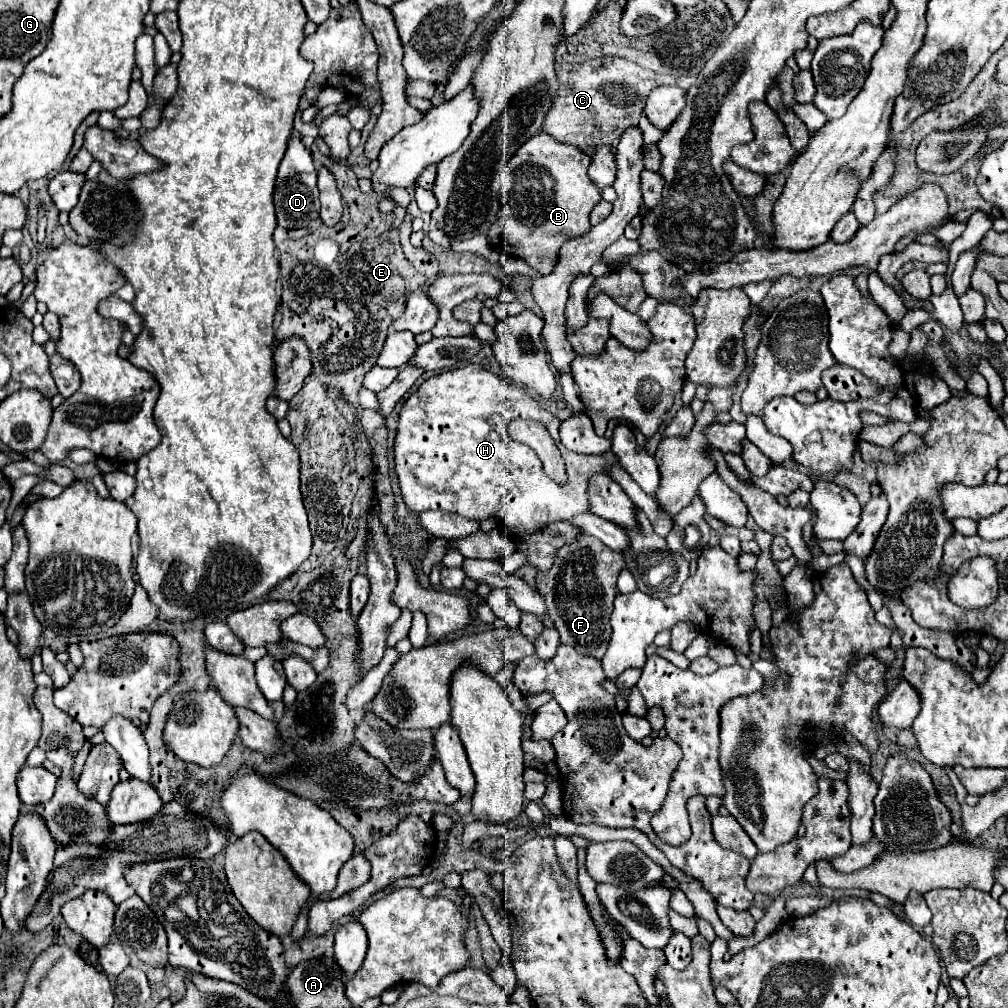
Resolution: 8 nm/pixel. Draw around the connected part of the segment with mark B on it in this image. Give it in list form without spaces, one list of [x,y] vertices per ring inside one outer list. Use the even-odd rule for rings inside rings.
[[[540,132],[532,136],[526,144],[522,144],[516,154],[510,158],[510,162],[502,168],[502,208],[498,212],[498,220],[488,230],[488,242],[498,252],[506,252],[512,256],[524,258],[532,268],[536,268],[542,276],[552,272],[558,250],[566,240],[572,240],[576,236],[582,236],[584,232],[590,232],[590,212],[600,202],[600,190],[592,184],[588,178],[588,166],[590,156],[582,152],[576,146],[568,146],[558,142],[556,138],[548,136],[546,132]]]

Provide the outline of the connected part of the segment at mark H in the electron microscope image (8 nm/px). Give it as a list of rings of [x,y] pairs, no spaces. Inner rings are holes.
[[[470,364],[464,368],[444,370],[438,376],[432,376],[420,384],[416,392],[408,396],[398,420],[398,434],[394,440],[394,460],[396,460],[396,474],[400,482],[402,496],[408,496],[408,508],[416,512],[428,510],[444,510],[456,512],[460,516],[472,520],[486,520],[488,516],[498,514],[502,528],[514,536],[532,534],[544,528],[548,522],[556,518],[572,518],[576,514],[590,512],[588,500],[588,480],[594,474],[608,474],[612,462],[616,462],[614,452],[604,452],[600,456],[584,456],[570,452],[558,436],[560,420],[544,410],[536,398],[528,394],[528,390],[520,386],[508,386],[504,380],[478,364]],[[514,418],[536,418],[540,424],[552,432],[552,438],[562,452],[568,472],[568,484],[558,486],[542,468],[540,458],[530,446],[516,442],[508,434],[508,424]]]

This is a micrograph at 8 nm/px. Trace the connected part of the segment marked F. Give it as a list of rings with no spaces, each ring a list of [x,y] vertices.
[[[588,534],[558,550],[554,566],[548,572],[536,574],[536,588],[546,598],[548,616],[560,632],[562,644],[576,648],[576,652],[592,658],[602,658],[610,642],[610,614],[612,602],[618,594],[616,578],[624,568],[624,556],[612,552],[600,540]]]

